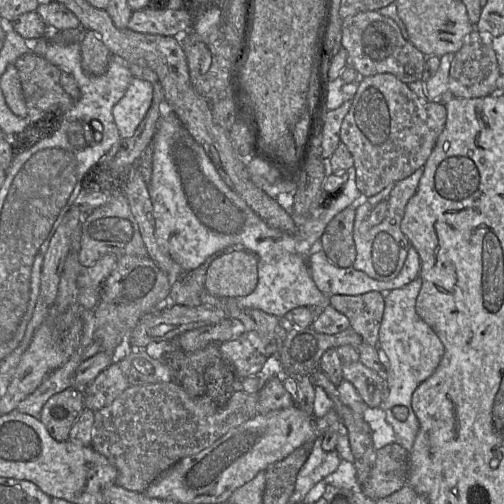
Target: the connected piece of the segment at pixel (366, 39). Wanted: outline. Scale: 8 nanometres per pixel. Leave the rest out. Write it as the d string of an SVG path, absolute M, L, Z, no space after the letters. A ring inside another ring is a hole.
M377 11L361 12L343 19L342 48L348 54L347 67L356 70L362 78L389 73L407 85L422 79L426 56L403 38L394 20Z

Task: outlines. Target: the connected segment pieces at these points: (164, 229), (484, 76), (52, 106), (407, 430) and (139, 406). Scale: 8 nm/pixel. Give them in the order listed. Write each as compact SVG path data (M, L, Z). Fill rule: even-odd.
M165 100L161 102L159 110L160 118L152 139L152 177L148 191L153 204L155 236L162 250L165 250L184 272L189 272L198 268L211 255L240 245L258 258L258 283L249 295L231 297L235 298L236 304L261 310L279 319L298 307L318 308L325 295L310 275L308 258L311 256L311 247L316 241L321 241L326 226L338 214L338 208L329 205L312 213L305 223L297 225L297 231L293 235L270 227L224 182L203 147L194 140Z
M474 30L451 62L448 87L454 97L483 98L495 89L500 76L496 54L490 39Z
M26 53L20 56L14 63L21 82L23 95L25 98L28 118L31 123L36 123L32 127L43 129L51 135L56 127L62 128L68 136L69 142L78 149L88 146L84 136L84 128L79 121L66 121L64 115L73 107L75 101L65 92L60 84L61 70L34 53Z
M418 276L404 287L387 293L378 337L378 348L386 363L384 378L387 393L381 407L386 413L387 423L392 426L395 432L395 443L401 445L408 452L413 447L420 427L411 405L413 392L434 373L444 354L444 346L441 340L416 312L416 300L421 286L422 278ZM395 406L404 406L408 409L409 415L405 421L400 421L394 416L393 408Z
M173 381L130 386L110 405L95 411L91 446L116 468L116 485L131 491L144 492L158 476L181 459L201 452L229 430L253 418L258 413L257 402L258 394L240 389L233 393L225 406L219 407L208 397L191 397Z

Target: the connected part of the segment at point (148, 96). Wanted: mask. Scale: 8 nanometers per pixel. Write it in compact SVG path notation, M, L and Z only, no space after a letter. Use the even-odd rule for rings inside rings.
M134 78L130 81L124 96L112 110L121 139L130 138L147 114L153 99L153 85Z

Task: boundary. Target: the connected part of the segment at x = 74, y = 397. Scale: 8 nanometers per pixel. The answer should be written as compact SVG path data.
M70 387L46 402L39 419L55 440L63 442L69 440L70 430L83 409L81 388Z

